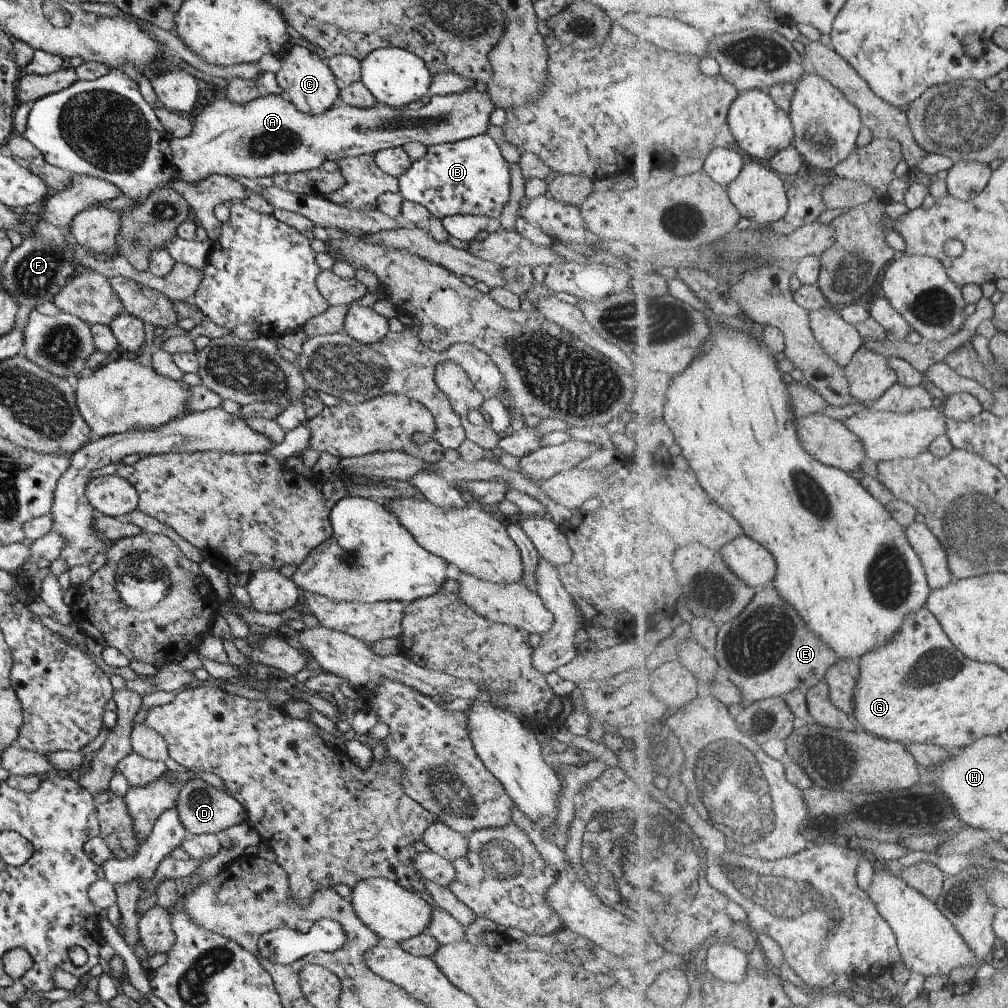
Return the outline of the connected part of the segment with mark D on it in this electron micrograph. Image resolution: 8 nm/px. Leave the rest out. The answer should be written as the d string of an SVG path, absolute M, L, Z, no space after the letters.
M201 779L188 780L180 788L174 810L183 828L193 835L221 835L229 826L245 823L246 820L245 809L232 796Z

